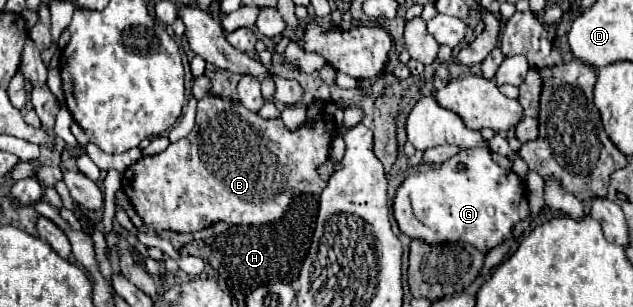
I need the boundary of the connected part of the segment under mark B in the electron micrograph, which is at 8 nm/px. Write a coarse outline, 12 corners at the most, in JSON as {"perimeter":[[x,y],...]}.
{"perimeter":[[207,95],[121,187],[145,225],[281,219],[320,194],[331,119]]}

